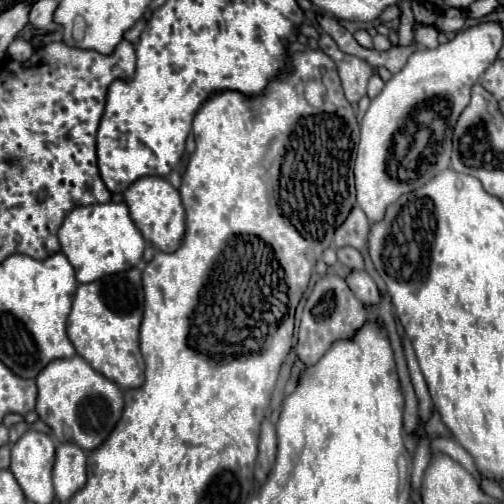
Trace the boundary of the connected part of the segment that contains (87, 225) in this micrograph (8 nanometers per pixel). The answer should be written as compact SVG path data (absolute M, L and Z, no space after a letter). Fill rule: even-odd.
M107 202L73 208L73 212L69 212L63 226L59 228L59 242L63 254L69 258L71 266L77 272L77 280L83 284L137 266L145 250L145 238L133 224L125 202Z

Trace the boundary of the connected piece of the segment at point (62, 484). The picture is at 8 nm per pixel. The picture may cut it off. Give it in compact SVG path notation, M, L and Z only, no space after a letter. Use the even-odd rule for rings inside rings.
M73 442L59 444L53 468L53 486L59 502L67 502L77 490L81 490L85 486L85 478L85 452Z

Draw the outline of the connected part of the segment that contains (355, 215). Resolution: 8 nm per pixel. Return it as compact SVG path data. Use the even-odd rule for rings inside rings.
M353 206L347 220L335 230L333 246L335 248L353 246L353 248L361 250L365 246L365 242L367 242L367 234L369 234L367 216L365 216L365 212L361 212L359 206Z

